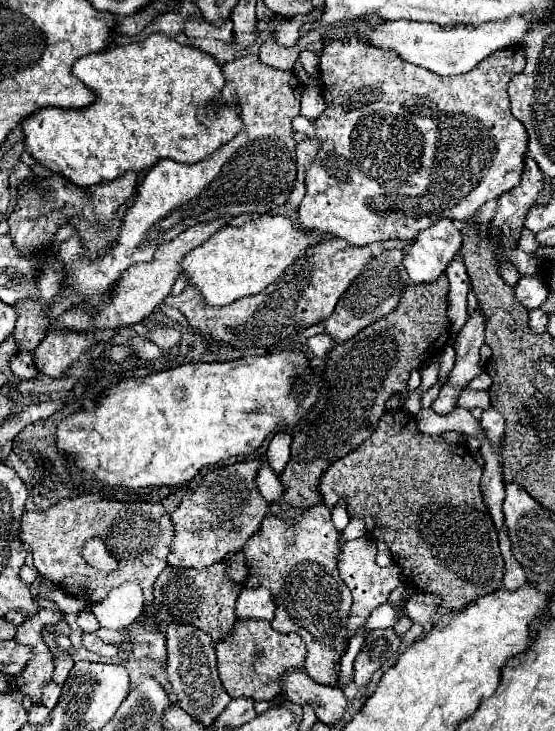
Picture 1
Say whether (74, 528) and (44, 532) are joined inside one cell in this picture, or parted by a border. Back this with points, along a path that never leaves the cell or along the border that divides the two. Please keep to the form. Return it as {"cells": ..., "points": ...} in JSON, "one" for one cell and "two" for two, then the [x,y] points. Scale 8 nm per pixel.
{"cells":"one","points":[[59,529]]}

